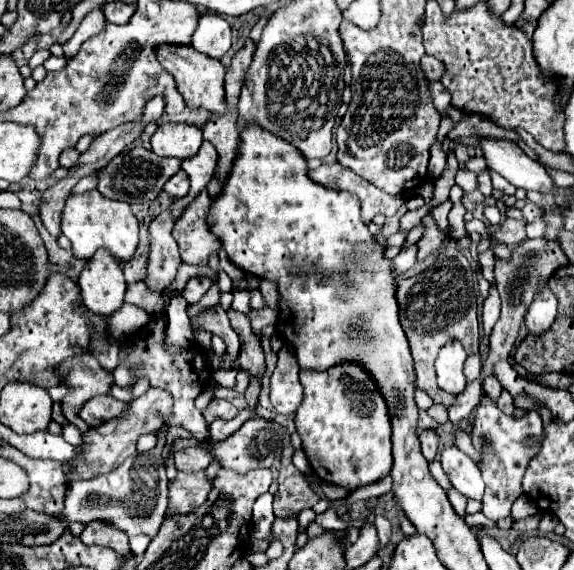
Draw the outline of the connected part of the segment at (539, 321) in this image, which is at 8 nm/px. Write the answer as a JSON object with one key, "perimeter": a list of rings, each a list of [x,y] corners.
{"perimeter":[[[545,288],[529,306],[529,312],[525,314],[525,324],[529,334],[543,334],[557,314],[557,298],[551,294],[549,288]]]}

